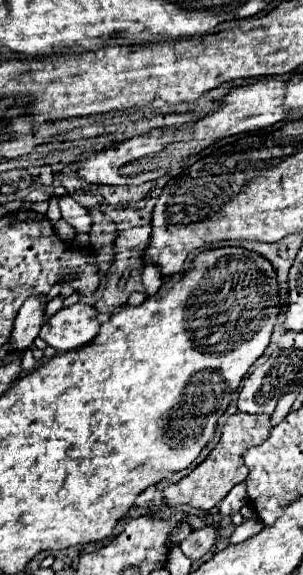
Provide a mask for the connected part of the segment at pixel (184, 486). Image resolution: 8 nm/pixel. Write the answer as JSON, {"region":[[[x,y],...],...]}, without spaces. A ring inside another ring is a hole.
{"region":[[[235,413],[227,419],[223,433],[221,433],[221,443],[217,443],[217,447],[207,455],[207,459],[203,463],[199,463],[187,477],[183,477],[181,481],[165,487],[163,497],[167,501],[167,505],[171,507],[179,507],[179,505],[189,505],[195,509],[211,509],[215,505],[219,505],[223,501],[223,497],[231,491],[233,485],[241,483],[247,477],[247,467],[243,463],[243,453],[257,445],[263,443],[271,433],[271,421],[269,415],[249,415],[249,413]]]}

